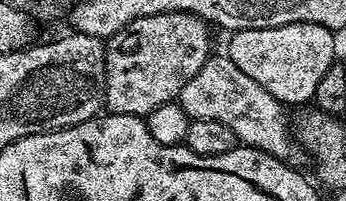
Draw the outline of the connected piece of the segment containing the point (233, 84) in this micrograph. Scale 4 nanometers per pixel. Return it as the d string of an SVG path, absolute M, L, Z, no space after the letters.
M212 56L208 59L204 68L200 68L200 72L196 72L196 76L184 84L176 101L190 119L220 120L220 124L228 124L243 146L268 152L282 162L290 162L300 154L300 147L292 133L291 119L286 119L287 107L264 92L256 80L240 72L230 58Z

